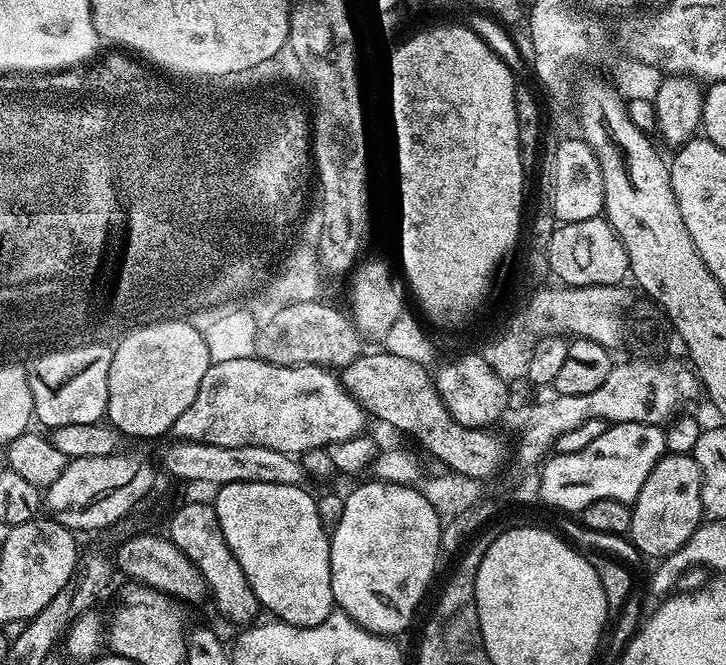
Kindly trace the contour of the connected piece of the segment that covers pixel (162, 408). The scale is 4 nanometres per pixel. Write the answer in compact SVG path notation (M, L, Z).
M175 318L143 324L130 329L115 345L110 362L106 420L124 438L171 433L174 422L178 422L178 418L186 414L190 402L194 402L194 394L198 394L198 386L202 386L202 378L210 361L203 331L186 321L184 318Z

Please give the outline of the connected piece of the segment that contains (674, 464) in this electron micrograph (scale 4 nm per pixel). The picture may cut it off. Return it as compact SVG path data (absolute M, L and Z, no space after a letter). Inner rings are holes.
M668 452L646 474L642 490L631 505L632 531L630 541L640 552L641 557L663 558L674 554L696 535L705 515L702 502L702 470L690 454Z

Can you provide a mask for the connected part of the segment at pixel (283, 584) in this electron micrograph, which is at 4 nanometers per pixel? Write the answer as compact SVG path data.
M234 482L233 484L219 485L220 492L214 497L218 522L222 526L222 534L226 538L226 546L238 558L238 566L242 566L242 574L246 574L246 582L250 582L250 590L258 598L261 609L265 613L273 612L277 616L277 621L293 628L318 628L322 622L328 620L328 616L334 610L334 601L332 599L332 575L330 574L330 536L322 526L318 518L318 506L316 505L317 497L311 496L304 486L278 486L270 482Z

